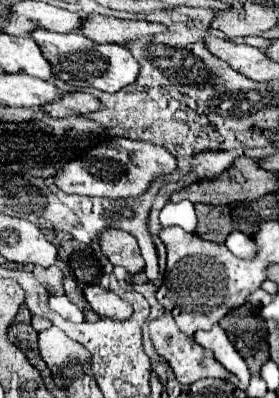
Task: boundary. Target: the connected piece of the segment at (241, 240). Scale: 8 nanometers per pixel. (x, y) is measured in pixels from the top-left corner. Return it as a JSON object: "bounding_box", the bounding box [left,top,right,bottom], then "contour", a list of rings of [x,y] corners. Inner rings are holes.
{"bounding_box":[225,232,257,258],"contour":[[[231,232],[225,241],[225,245],[239,258],[251,258],[251,256],[255,256],[255,250],[257,250],[253,240],[243,232]]]}

